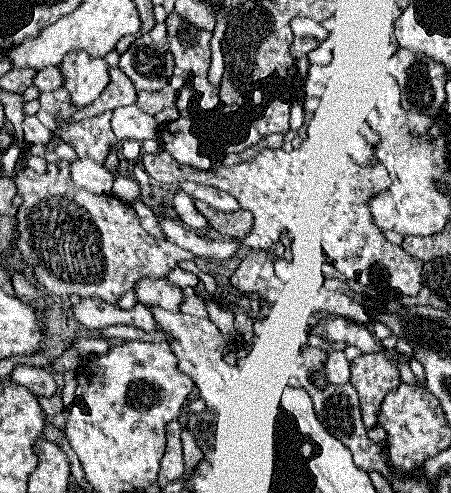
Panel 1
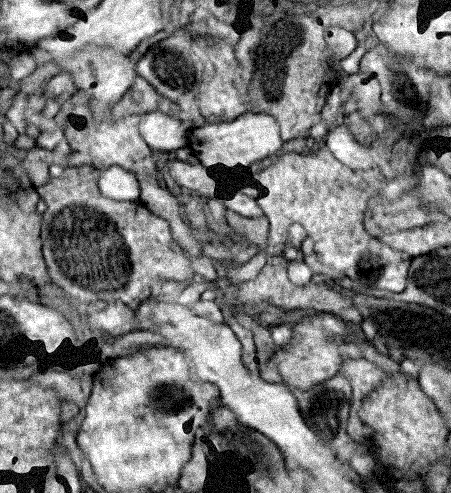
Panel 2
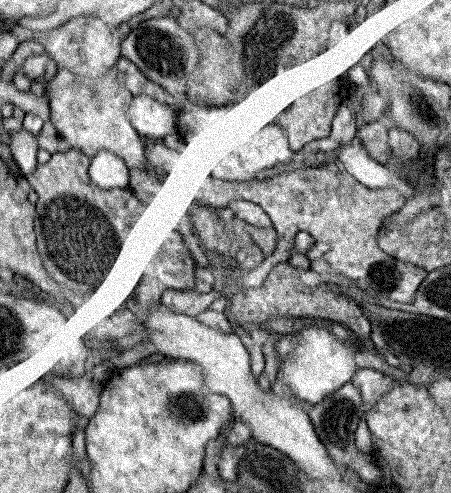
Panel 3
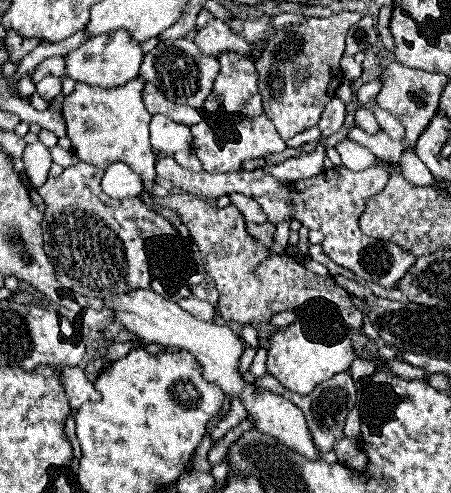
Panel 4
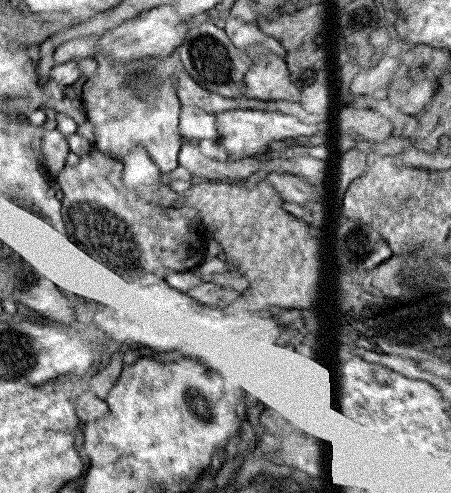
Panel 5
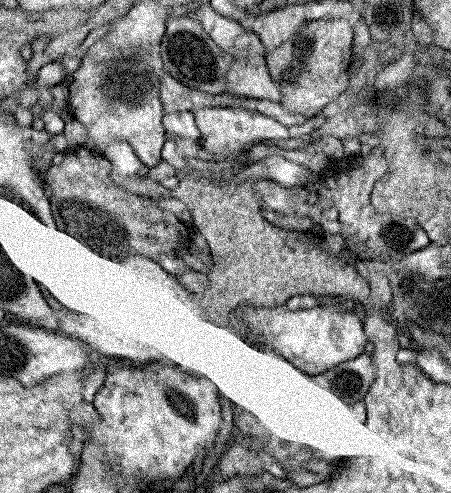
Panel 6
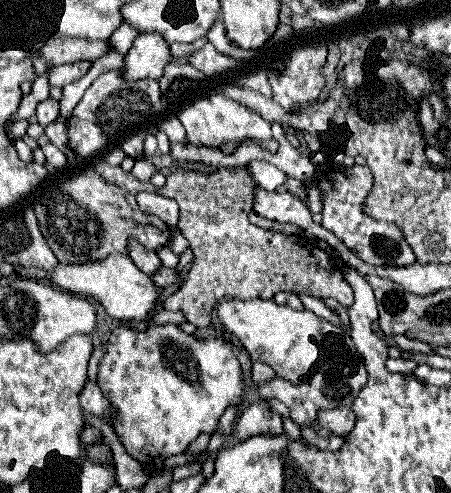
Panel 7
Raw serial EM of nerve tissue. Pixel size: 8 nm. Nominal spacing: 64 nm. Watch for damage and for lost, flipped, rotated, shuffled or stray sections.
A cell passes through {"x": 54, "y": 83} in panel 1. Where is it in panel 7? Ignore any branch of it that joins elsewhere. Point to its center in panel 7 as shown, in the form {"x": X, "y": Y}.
{"x": 48, "y": 111}

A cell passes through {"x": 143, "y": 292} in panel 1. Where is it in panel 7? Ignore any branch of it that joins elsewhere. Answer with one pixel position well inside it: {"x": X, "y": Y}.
{"x": 149, "y": 262}

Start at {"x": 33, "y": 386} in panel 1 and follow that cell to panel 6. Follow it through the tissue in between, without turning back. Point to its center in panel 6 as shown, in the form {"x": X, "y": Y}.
{"x": 85, "y": 414}

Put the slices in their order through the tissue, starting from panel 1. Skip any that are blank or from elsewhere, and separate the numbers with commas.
1, 2, 3, 4, 5, 6, 7

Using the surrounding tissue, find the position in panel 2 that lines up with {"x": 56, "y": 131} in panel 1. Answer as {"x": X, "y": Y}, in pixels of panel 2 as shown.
{"x": 76, "y": 136}

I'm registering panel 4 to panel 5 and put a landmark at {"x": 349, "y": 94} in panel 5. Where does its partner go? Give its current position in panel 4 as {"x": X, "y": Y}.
{"x": 361, "y": 111}

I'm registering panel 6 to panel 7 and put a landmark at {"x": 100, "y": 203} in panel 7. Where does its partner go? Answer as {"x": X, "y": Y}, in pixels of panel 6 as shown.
{"x": 116, "y": 209}

